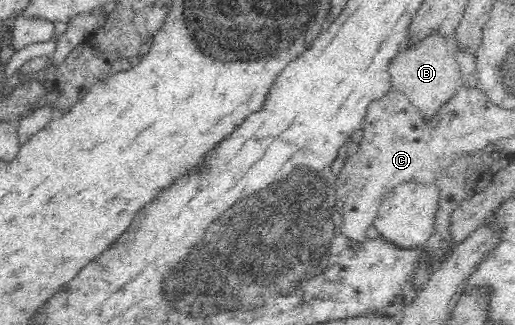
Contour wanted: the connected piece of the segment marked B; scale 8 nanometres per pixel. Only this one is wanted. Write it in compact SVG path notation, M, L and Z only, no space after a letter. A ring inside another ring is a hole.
M433 34L425 40L410 46L405 44L402 50L393 58L393 66L389 68L393 88L401 91L409 100L419 108L421 114L433 115L439 113L442 107L450 102L455 92L462 86L460 66L456 61L454 52L450 50L449 37Z

